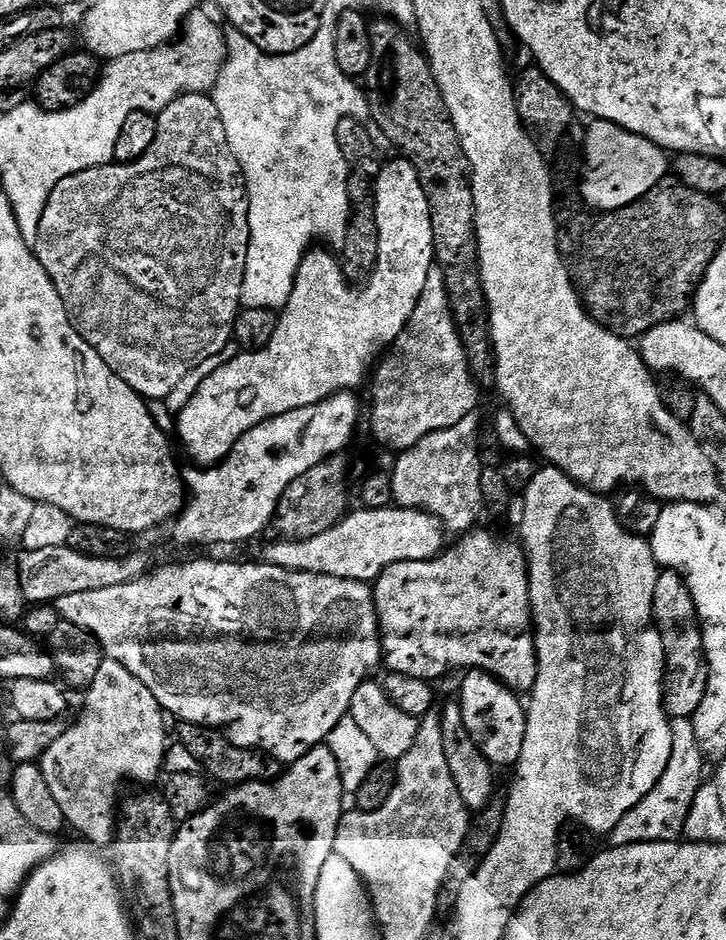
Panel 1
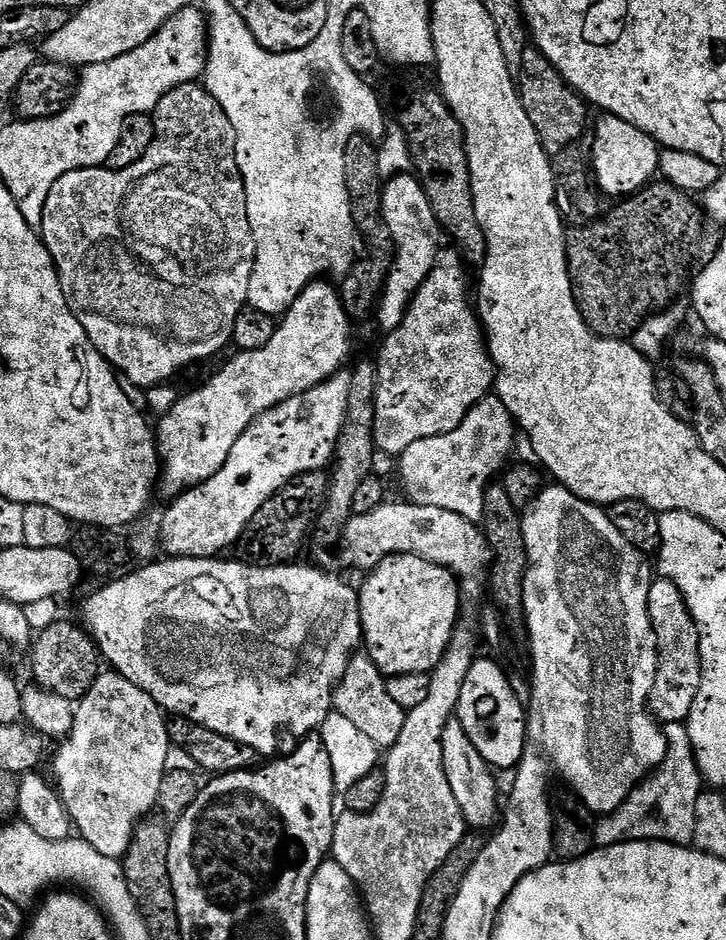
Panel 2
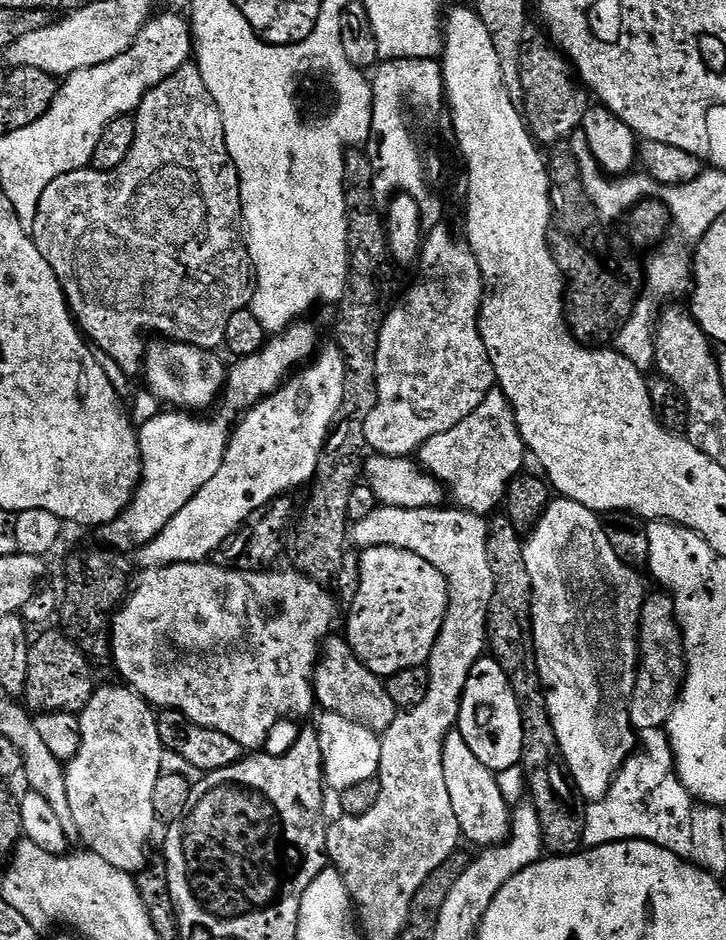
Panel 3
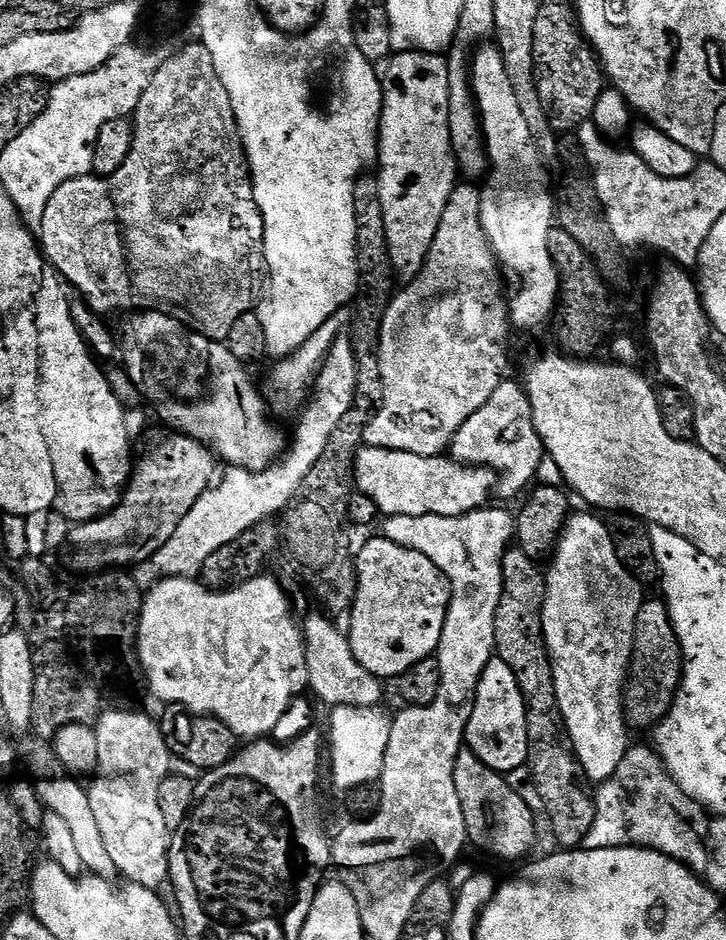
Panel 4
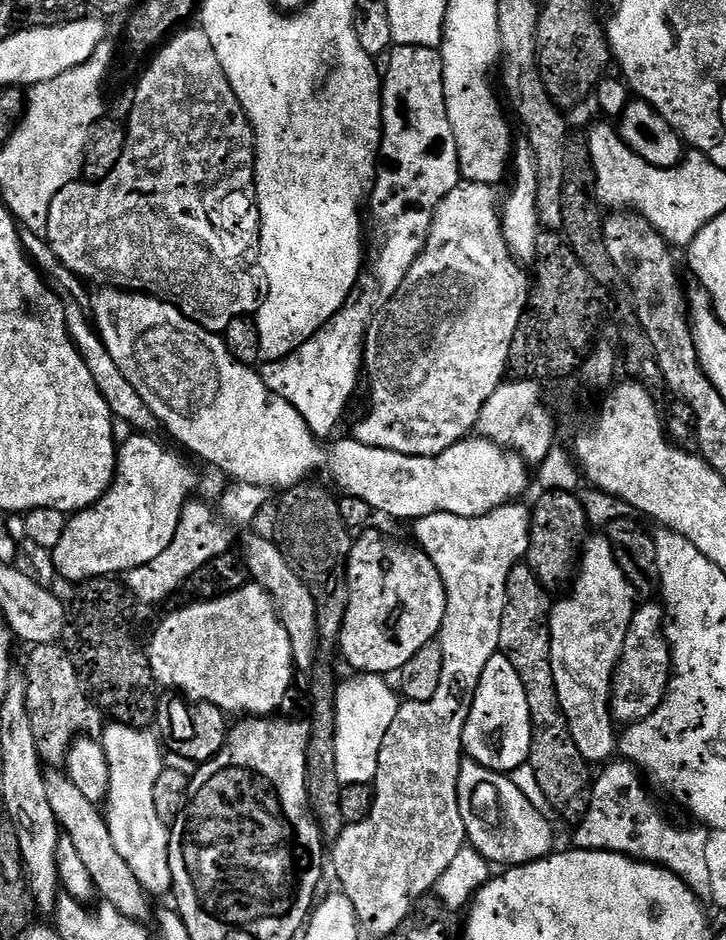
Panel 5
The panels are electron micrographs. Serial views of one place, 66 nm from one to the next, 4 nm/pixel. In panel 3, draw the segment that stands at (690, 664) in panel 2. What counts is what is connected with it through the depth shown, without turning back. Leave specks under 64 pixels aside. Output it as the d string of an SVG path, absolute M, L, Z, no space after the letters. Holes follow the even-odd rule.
M656 590L647 597L640 609L638 637L638 675L636 693L632 695L632 727L663 729L675 711L678 697L686 681L686 651L684 634L676 615L675 599L667 591Z

